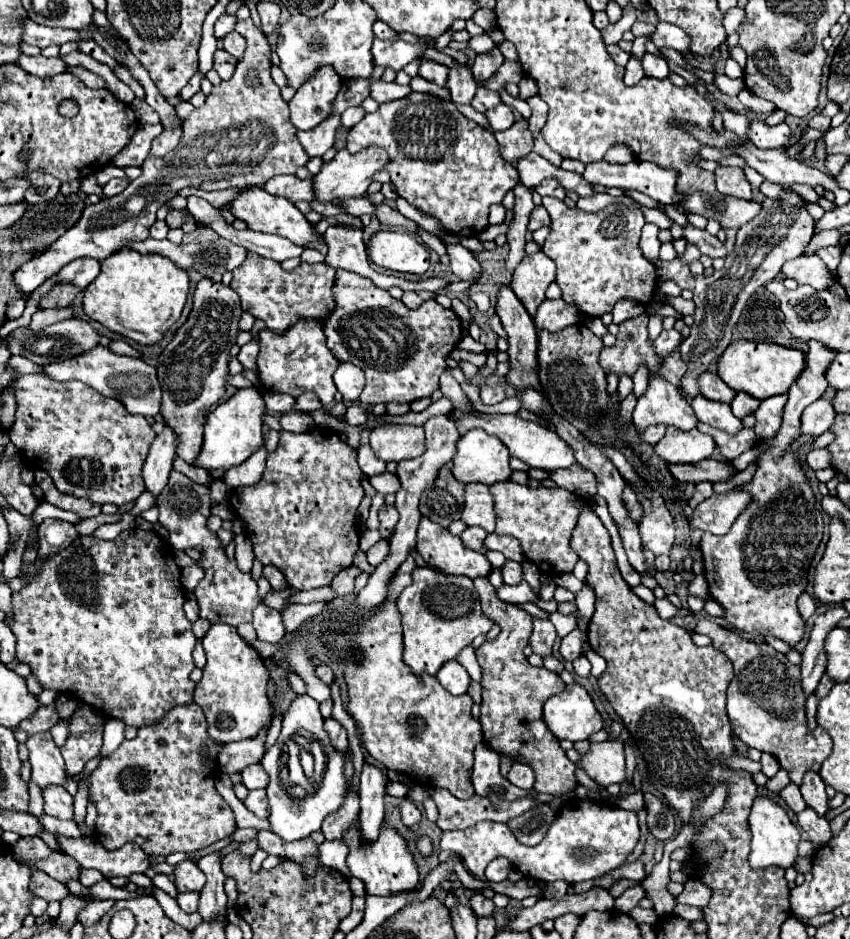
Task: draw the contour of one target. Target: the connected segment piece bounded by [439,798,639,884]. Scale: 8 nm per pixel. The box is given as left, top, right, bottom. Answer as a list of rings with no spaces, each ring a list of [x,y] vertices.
[[[571,798],[561,806],[559,816],[551,824],[543,842],[533,848],[521,844],[507,824],[497,822],[481,822],[465,830],[443,832],[439,848],[459,852],[463,856],[465,868],[469,868],[469,872],[477,878],[483,876],[487,864],[493,858],[503,856],[519,872],[523,872],[525,878],[533,878],[539,882],[565,880],[569,884],[575,884],[583,880],[595,880],[597,876],[603,876],[621,866],[625,858],[633,852],[637,842],[639,842],[639,822],[633,812],[613,808],[607,804],[597,806],[593,802]]]

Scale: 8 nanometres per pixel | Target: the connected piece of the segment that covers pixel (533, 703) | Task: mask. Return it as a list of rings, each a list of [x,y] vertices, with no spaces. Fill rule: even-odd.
[[[487,578],[473,580],[483,613],[493,622],[501,626],[501,632],[495,640],[487,640],[477,648],[477,662],[481,666],[481,686],[483,686],[483,702],[479,722],[483,726],[485,744],[489,744],[495,752],[513,756],[523,764],[533,768],[535,774],[535,790],[541,794],[561,794],[573,792],[577,786],[575,766],[567,758],[565,750],[559,746],[559,740],[553,732],[547,730],[543,722],[543,704],[553,694],[565,690],[565,682],[559,674],[549,672],[547,668],[535,668],[527,662],[523,648],[529,644],[531,636],[531,614],[525,610],[501,602],[489,584]]]

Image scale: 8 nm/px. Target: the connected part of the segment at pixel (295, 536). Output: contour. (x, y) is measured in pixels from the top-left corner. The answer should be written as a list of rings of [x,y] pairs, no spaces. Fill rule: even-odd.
[[[313,428],[313,430],[303,432],[303,434],[281,432],[281,440],[279,440],[277,450],[275,452],[269,452],[269,456],[267,456],[267,468],[263,472],[263,478],[257,484],[253,484],[253,486],[241,486],[241,488],[231,490],[229,504],[235,510],[235,514],[241,516],[247,522],[247,536],[249,536],[249,540],[253,544],[255,558],[259,558],[263,564],[275,564],[285,574],[289,586],[293,586],[295,590],[311,590],[311,588],[319,588],[319,586],[329,586],[337,572],[341,572],[343,568],[347,568],[347,566],[353,564],[353,558],[359,552],[359,534],[361,534],[361,528],[357,526],[355,518],[357,518],[357,508],[359,508],[359,502],[361,502],[363,494],[365,494],[365,490],[361,486],[361,468],[357,464],[357,450],[349,448],[339,438],[339,432],[335,432],[335,430]]]

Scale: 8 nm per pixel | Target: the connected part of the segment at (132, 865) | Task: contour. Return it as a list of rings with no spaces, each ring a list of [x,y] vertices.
[[[55,834],[59,848],[73,856],[83,868],[95,868],[105,878],[109,876],[131,876],[133,872],[145,872],[149,868],[149,858],[137,844],[125,844],[121,850],[109,852],[93,838],[69,838]]]

